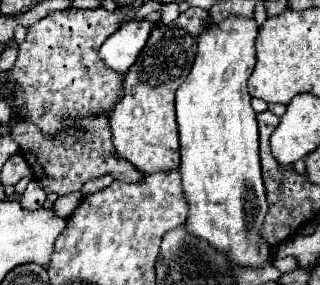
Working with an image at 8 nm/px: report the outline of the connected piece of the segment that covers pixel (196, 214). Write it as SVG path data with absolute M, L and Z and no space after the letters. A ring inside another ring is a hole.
M230 17L220 27L208 27L198 39L198 55L186 81L176 91L176 119L180 129L180 175L182 191L188 203L186 231L198 239L208 241L216 253L226 255L240 267L262 267L272 261L270 245L260 235L268 203L262 183L260 157L258 157L258 125L256 113L250 107L250 93L246 89L248 77L256 65L254 41L258 27L254 19Z

